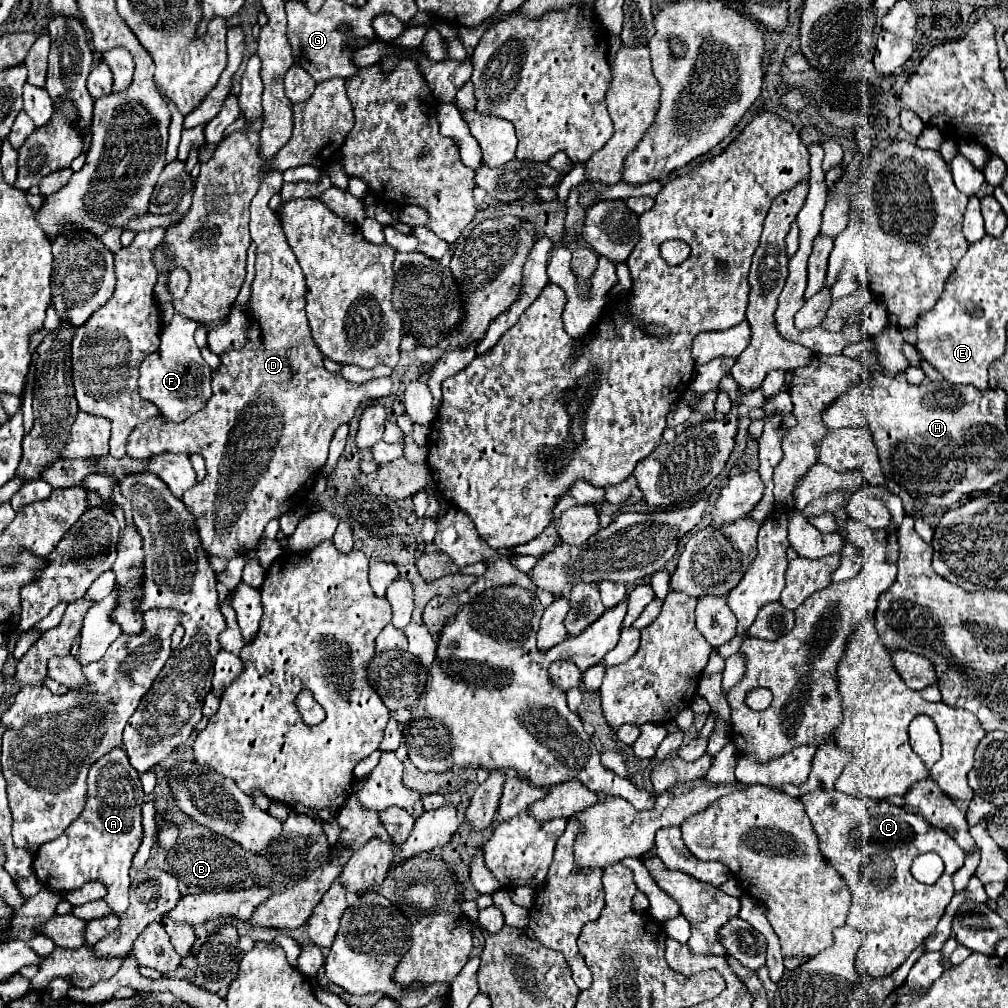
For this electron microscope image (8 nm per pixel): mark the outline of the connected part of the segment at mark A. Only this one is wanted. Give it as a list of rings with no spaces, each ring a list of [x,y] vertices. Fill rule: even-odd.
[[[117,747],[97,759],[89,769],[87,801],[81,817],[77,817],[77,821],[73,821],[61,837],[43,843],[35,853],[33,869],[43,887],[67,893],[89,881],[101,881],[107,887],[103,901],[109,905],[113,915],[125,913],[129,905],[129,867],[143,837],[143,797],[145,793],[141,789],[139,773],[129,765],[129,757],[125,757],[123,747]]]

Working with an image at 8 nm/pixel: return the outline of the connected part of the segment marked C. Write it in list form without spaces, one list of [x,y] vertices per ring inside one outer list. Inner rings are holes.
[[[813,745],[797,747],[785,753],[783,757],[767,761],[763,765],[751,761],[749,757],[739,757],[735,767],[735,777],[739,783],[745,785],[743,787],[745,791],[733,791],[731,795],[725,795],[709,803],[705,811],[687,817],[683,821],[683,841],[697,859],[725,863],[731,869],[731,873],[739,879],[743,891],[753,899],[763,901],[763,905],[767,907],[767,919],[781,941],[783,957],[813,957],[829,949],[829,945],[833,943],[833,929],[847,923],[849,927],[855,927],[865,935],[865,943],[857,953],[857,963],[855,963],[857,971],[867,979],[887,977],[937,927],[945,907],[955,895],[951,875],[963,867],[965,851],[943,829],[937,829],[931,823],[927,823],[923,817],[907,813],[905,809],[889,805],[887,801],[853,797],[837,789],[813,791],[797,799],[797,797],[789,797],[787,793],[779,793],[777,789],[771,789],[781,785],[801,785],[803,781],[807,781],[815,749],[817,747]],[[929,851],[937,853],[945,863],[943,875],[933,885],[919,883],[911,875],[913,859]]]

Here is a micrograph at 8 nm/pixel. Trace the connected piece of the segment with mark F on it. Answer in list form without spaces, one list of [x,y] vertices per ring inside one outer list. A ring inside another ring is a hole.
[[[175,313],[173,319],[161,331],[161,345],[157,353],[151,353],[141,363],[139,395],[161,411],[169,421],[181,423],[195,411],[203,409],[205,401],[211,397],[211,367],[203,361],[199,347],[195,345],[193,333],[199,327],[197,321]],[[193,393],[193,395],[191,395]],[[193,397],[193,399],[191,399]]]

